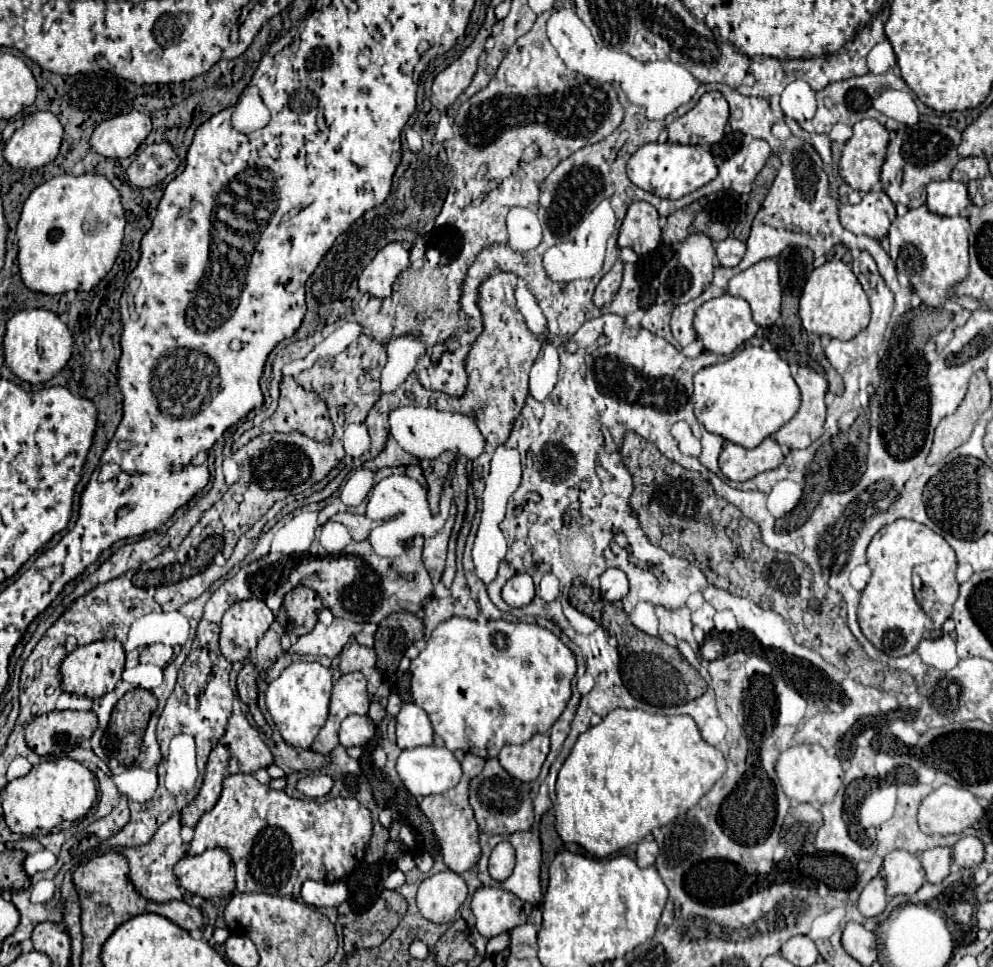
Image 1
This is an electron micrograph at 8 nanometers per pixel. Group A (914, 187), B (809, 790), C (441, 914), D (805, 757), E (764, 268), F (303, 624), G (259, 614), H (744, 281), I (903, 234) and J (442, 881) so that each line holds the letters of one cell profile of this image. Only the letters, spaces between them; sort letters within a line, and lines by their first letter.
A
B D
C J
E H
F
G
I

